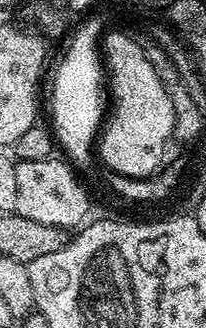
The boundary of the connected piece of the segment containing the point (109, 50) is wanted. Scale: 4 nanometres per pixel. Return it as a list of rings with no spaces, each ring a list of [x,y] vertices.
[[[113,28],[105,36],[103,62],[109,73],[107,86],[111,91],[111,109],[99,134],[100,161],[124,177],[156,175],[163,166],[161,157],[165,154],[165,145],[173,138],[175,124],[175,108],[171,106],[171,96],[167,96],[165,81],[155,72],[146,47],[141,47],[119,28]]]

